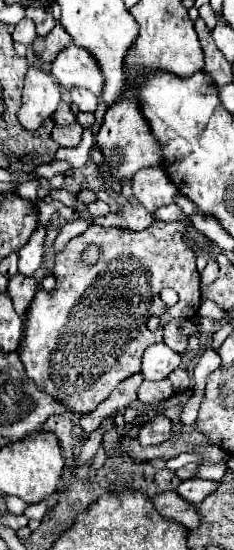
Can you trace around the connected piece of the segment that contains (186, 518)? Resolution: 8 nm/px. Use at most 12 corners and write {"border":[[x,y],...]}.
{"border":[[176,492],[152,498],[160,516],[188,530],[196,528],[198,512]]}

